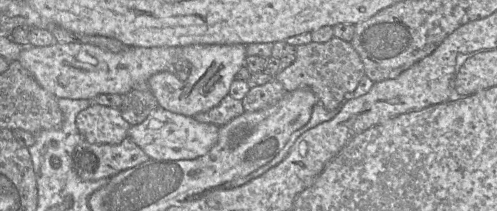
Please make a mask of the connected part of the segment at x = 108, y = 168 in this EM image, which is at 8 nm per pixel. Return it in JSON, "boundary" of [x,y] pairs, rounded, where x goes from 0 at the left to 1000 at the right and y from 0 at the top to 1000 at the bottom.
{"boundary":[[[260,645],[235,687],[185,682],[167,664],[145,735],[147,796],[169,858],[219,848],[300,754]]]}

